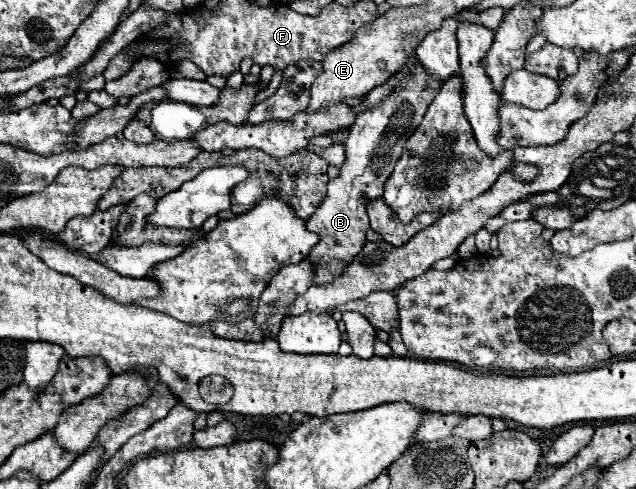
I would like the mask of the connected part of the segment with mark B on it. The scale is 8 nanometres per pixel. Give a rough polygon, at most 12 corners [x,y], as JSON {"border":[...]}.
{"border":[[417,63],[357,115],[347,159],[307,219],[313,285],[367,241],[365,209],[443,81]]}

